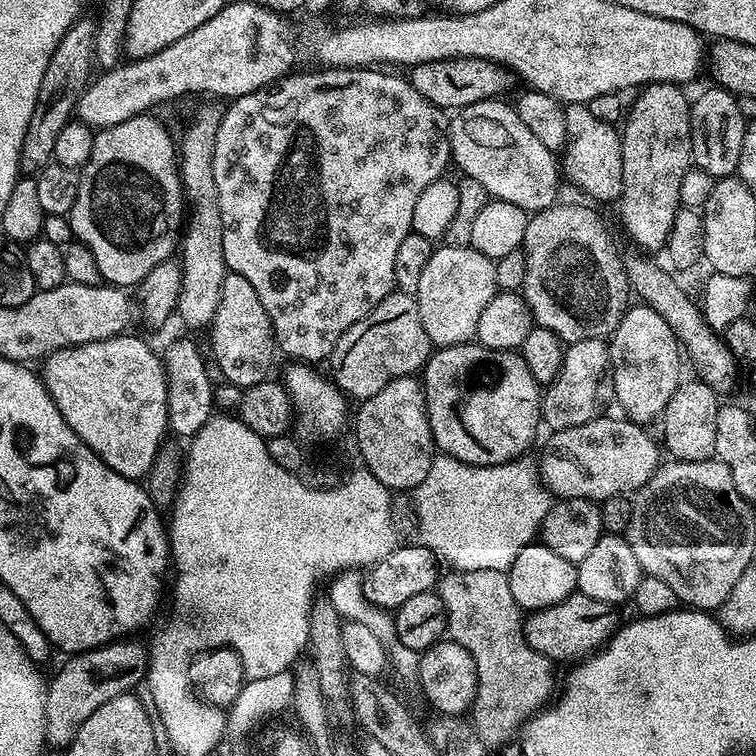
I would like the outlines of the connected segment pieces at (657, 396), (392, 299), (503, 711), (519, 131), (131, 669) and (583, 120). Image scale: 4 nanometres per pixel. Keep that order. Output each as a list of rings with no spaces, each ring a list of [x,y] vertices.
[[[643,306],[629,307],[625,312],[622,322],[612,331],[606,344],[608,353],[612,355],[612,377],[614,378],[614,400],[625,417],[635,424],[648,426],[652,419],[663,417],[666,402],[674,394],[674,390],[682,383],[680,376],[680,360],[682,364],[682,349],[676,343],[676,336],[670,326],[657,312]]]
[[[393,290],[362,318],[362,322],[354,322],[354,326],[338,338],[330,357],[330,379],[345,397],[363,402],[398,378],[416,376],[433,351],[434,345],[426,334],[426,326],[422,326],[422,314],[415,296]]]
[[[448,570],[438,580],[440,602],[446,617],[447,635],[462,646],[474,658],[476,667],[476,697],[470,709],[470,723],[478,738],[489,750],[508,744],[549,703],[552,691],[557,691],[556,672],[553,661],[547,660],[542,653],[534,650],[524,637],[524,621],[522,609],[514,602],[514,594],[510,594],[510,582],[505,573],[498,570],[466,570],[457,572]]]
[[[503,99],[483,100],[477,104],[471,104],[459,109],[456,116],[446,128],[448,147],[450,149],[450,160],[461,169],[463,175],[482,182],[486,186],[489,197],[501,200],[502,202],[514,202],[522,211],[529,214],[541,212],[544,208],[550,208],[557,203],[556,176],[558,180],[558,160],[554,157],[553,149],[542,146],[534,134],[530,134],[530,126],[525,126],[522,118],[518,118],[515,107],[511,103],[503,104]]]
[[[124,638],[119,642],[104,644],[89,652],[77,652],[69,655],[68,660],[56,672],[56,677],[47,681],[46,694],[46,734],[45,741],[60,750],[67,749],[74,742],[78,730],[82,730],[82,722],[98,710],[98,706],[106,706],[110,698],[118,698],[118,694],[132,692],[141,687],[148,674],[148,649],[142,643],[135,644],[135,639]]]
[[[569,104],[564,117],[568,127],[568,137],[563,145],[562,176],[576,188],[581,188],[596,200],[619,201],[622,194],[622,150],[621,133],[613,125],[594,118],[587,104]]]

